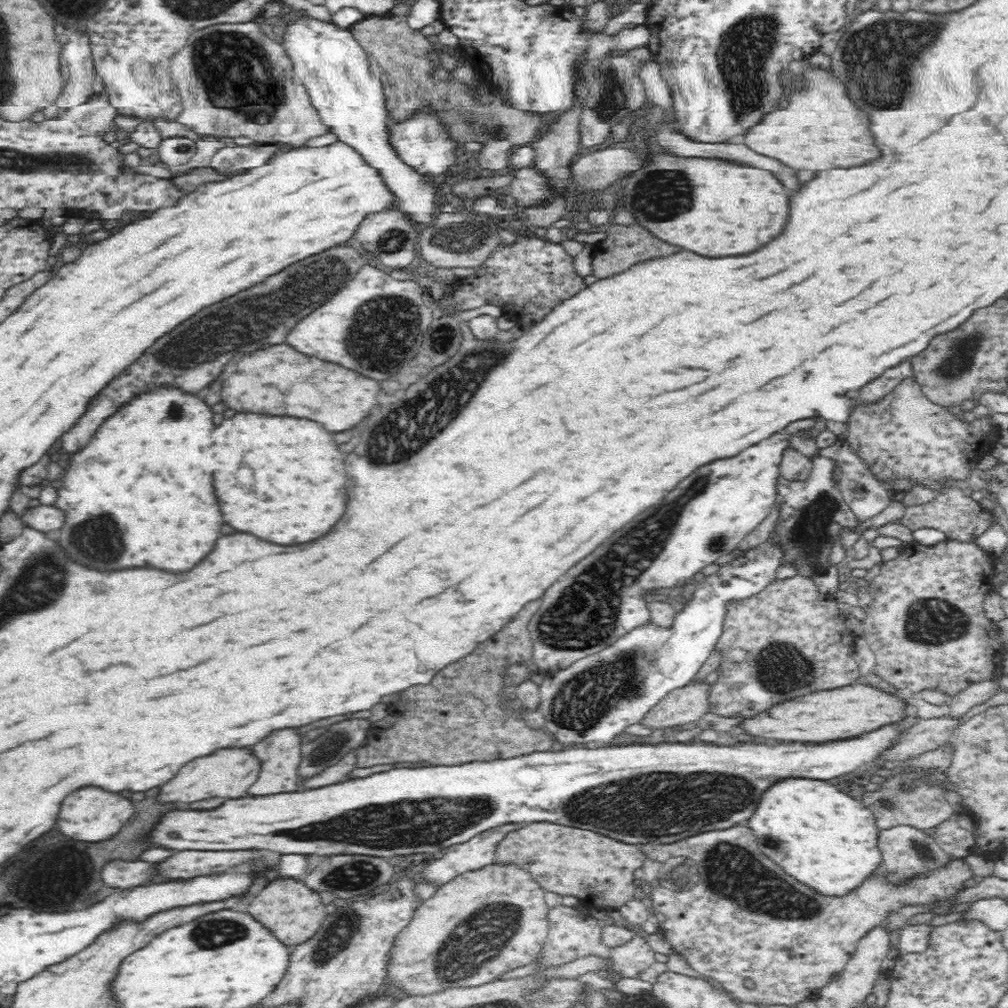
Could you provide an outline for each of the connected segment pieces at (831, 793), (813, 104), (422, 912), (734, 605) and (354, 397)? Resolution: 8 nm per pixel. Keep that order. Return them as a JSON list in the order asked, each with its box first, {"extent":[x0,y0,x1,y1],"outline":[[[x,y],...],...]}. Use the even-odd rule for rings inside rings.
[{"extent":[747,780,882,897],"outline":[[[782,780],[760,797],[758,808],[747,820],[758,840],[758,848],[772,862],[784,868],[786,874],[794,876],[816,890],[818,895],[840,897],[856,891],[862,882],[880,869],[882,858],[876,840],[879,839],[879,828],[874,826],[872,810],[864,808],[858,800],[846,796],[836,786],[822,780]]]},{"extent":[744,66,880,172],"outline":[[[810,66],[806,77],[812,82],[812,98],[808,98],[802,108],[784,108],[764,116],[760,124],[746,132],[744,144],[758,154],[776,158],[796,170],[820,172],[830,168],[852,168],[880,158],[880,150],[870,134],[870,118],[848,98],[846,86],[828,69],[823,70],[818,66]],[[818,84],[822,86],[822,92]]]},{"extent":[384,864,550,997],"outline":[[[488,864],[480,867],[480,870],[455,876],[451,882],[438,888],[432,898],[419,902],[406,928],[398,932],[396,938],[392,940],[392,946],[386,956],[386,968],[384,968],[386,984],[394,986],[398,992],[404,990],[404,994],[408,996],[428,997],[441,993],[440,990],[445,991],[446,988],[480,986],[495,981],[514,968],[536,962],[548,934],[550,908],[545,901],[545,896],[546,891],[532,878],[532,874],[516,865],[502,867],[502,865]],[[450,932],[458,936],[452,936],[448,948],[442,948]]]},{"extent":[708,575,854,718],"outline":[[[802,575],[774,578],[758,594],[728,602],[730,604],[724,604],[722,636],[718,636],[718,644],[714,644],[716,652],[722,652],[724,656],[720,668],[716,670],[716,682],[708,688],[710,712],[718,716],[742,714],[744,718],[752,718],[766,708],[796,696],[850,684],[850,680],[842,674],[854,664],[848,660],[854,634],[845,628],[845,616],[837,608],[836,599],[820,592],[810,578]],[[726,654],[730,656],[726,658]],[[740,656],[742,662],[736,662]],[[730,676],[742,676],[746,678],[746,684],[734,684],[734,678]],[[744,686],[746,690],[742,692],[748,692],[752,698],[756,696],[752,704],[746,700],[748,694],[738,694],[738,690]]]},{"extent":[222,344,380,432],"outline":[[[286,344],[270,346],[266,350],[258,350],[244,356],[242,360],[238,360],[236,370],[226,376],[222,386],[222,400],[230,410],[270,414],[270,416],[300,416],[300,418],[320,422],[330,432],[342,432],[362,422],[368,416],[368,412],[378,406],[378,400],[376,400],[378,394],[380,394],[380,384],[376,380],[370,380],[338,364],[304,356]]]}]

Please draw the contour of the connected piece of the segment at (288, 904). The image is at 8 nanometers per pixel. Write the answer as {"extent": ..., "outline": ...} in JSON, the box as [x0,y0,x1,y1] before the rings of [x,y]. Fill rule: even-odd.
{"extent":[248,880,328,948],"outline":[[[294,880],[274,882],[252,900],[252,904],[248,906],[248,914],[264,928],[268,928],[280,943],[293,948],[312,938],[328,915],[324,911],[325,904],[320,900],[320,896],[312,892],[312,898],[308,898],[308,894],[310,892]]]}

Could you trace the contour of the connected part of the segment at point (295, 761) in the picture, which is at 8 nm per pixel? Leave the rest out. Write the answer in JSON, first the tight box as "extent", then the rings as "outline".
{"extent":[248,730,300,796],"outline":[[[282,730],[278,736],[268,736],[260,744],[252,746],[252,754],[260,760],[260,774],[258,782],[254,782],[248,790],[252,796],[268,796],[276,792],[297,792],[300,782],[298,781],[298,764],[300,763],[300,740],[294,730]]]}

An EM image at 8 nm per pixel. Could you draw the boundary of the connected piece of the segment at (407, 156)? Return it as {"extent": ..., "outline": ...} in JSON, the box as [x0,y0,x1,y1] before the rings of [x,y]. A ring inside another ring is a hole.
{"extent":[390,109,459,177],"outline":[[[422,109],[416,116],[410,117],[401,123],[390,122],[391,145],[398,156],[408,166],[415,168],[420,174],[432,177],[444,177],[449,167],[457,160],[456,151],[459,143],[448,139],[448,133],[444,131],[444,125],[438,123],[438,119]]]}

